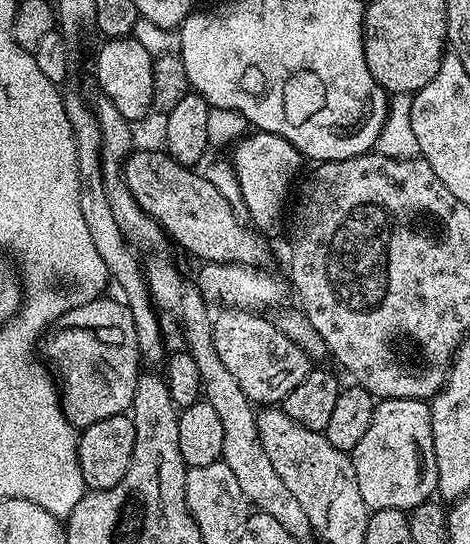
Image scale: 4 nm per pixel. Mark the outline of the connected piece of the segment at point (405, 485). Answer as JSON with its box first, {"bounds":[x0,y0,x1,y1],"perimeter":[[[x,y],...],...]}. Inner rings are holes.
{"bounds":[350,399,438,512],"perimeter":[[[421,399],[378,400],[369,430],[365,432],[365,437],[361,437],[361,441],[357,441],[350,457],[357,473],[357,489],[361,489],[361,497],[371,511],[397,509],[410,512],[411,508],[428,502],[436,494],[438,485],[430,406]]]}

